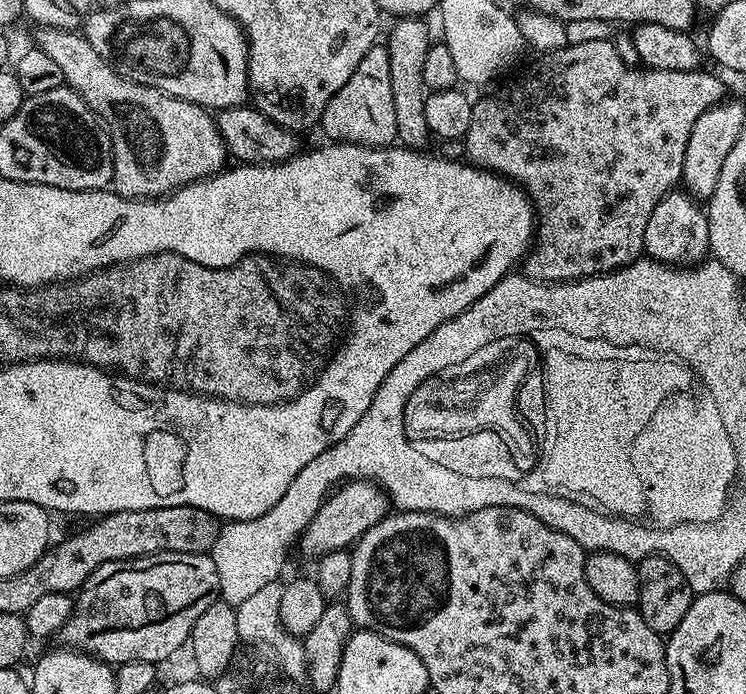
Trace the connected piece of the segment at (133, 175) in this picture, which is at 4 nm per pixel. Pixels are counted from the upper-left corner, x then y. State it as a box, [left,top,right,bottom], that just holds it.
[34,27,229,200]

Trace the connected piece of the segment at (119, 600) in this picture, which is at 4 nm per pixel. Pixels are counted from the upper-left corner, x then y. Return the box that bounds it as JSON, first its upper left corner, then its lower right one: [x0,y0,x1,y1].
[58,552,219,665]

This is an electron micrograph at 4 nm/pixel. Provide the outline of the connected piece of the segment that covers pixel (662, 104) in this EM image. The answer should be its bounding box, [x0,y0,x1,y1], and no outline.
[462,39,720,284]

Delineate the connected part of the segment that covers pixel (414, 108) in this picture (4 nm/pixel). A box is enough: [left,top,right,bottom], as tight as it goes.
[386,16,430,149]

